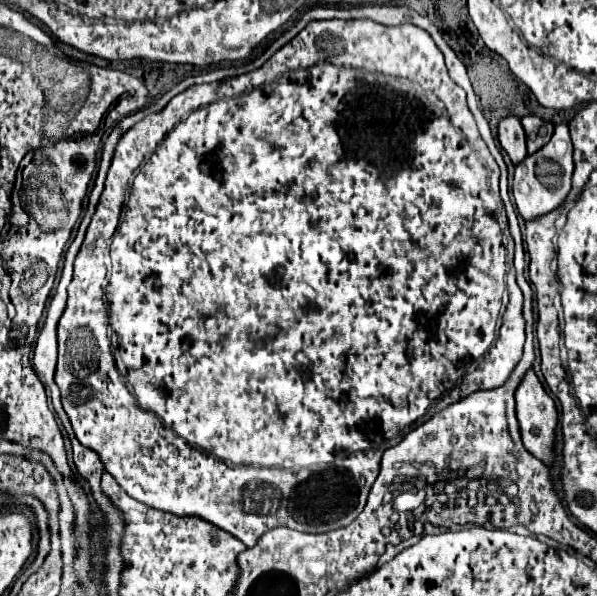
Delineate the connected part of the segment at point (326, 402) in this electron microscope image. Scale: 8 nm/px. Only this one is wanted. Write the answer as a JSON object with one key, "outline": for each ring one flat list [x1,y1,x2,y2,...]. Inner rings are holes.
{"outline":[[367,18,357,20,315,20,309,22,291,42,287,42,281,50,273,54,269,62,265,62,261,68,235,76,223,82,215,84,201,84,191,86,185,92,177,94,165,110,159,114,147,116,143,122,135,124,125,136,121,136,121,142,117,144,113,164,107,174,105,190,101,194,101,200,97,204,97,212,93,214,93,220,87,228,87,236,83,240,83,246,75,258,75,274,68,287,67,308,59,320,57,336,59,336,59,362,55,372,55,382,61,390,61,402,63,410,67,412,73,432,77,440,81,440,83,446,93,448,103,464,105,470,117,480,117,484,135,500,173,512,177,516,197,516,205,522,211,522,213,526,233,534,239,538,247,548,257,542,257,538,277,526,287,526,299,532,329,532,343,526,349,526,365,508,367,494,371,490,371,484,375,482,379,474,379,462,383,456,383,450,387,448,389,440,403,434,409,426,413,426,421,416,429,412,429,406,433,404,431,394,439,394,439,412,451,406,453,402,459,402,465,398,465,394,477,392,477,390,493,390,505,384,511,370,521,360,523,345,525,342,525,320,521,318,521,302,523,294,516,282,516,273,513,264,514,240,507,228,507,216,501,202,499,190,500,169,493,160,489,148,481,140,477,126,473,122,473,116,465,102,465,92,449,78,447,66,443,62,441,50,435,46,435,42,429,38,429,34,413,24,399,24,399,26,383,26],[317,62,329,62,337,68,311,68],[303,484,335,484,335,486,303,486]]}

